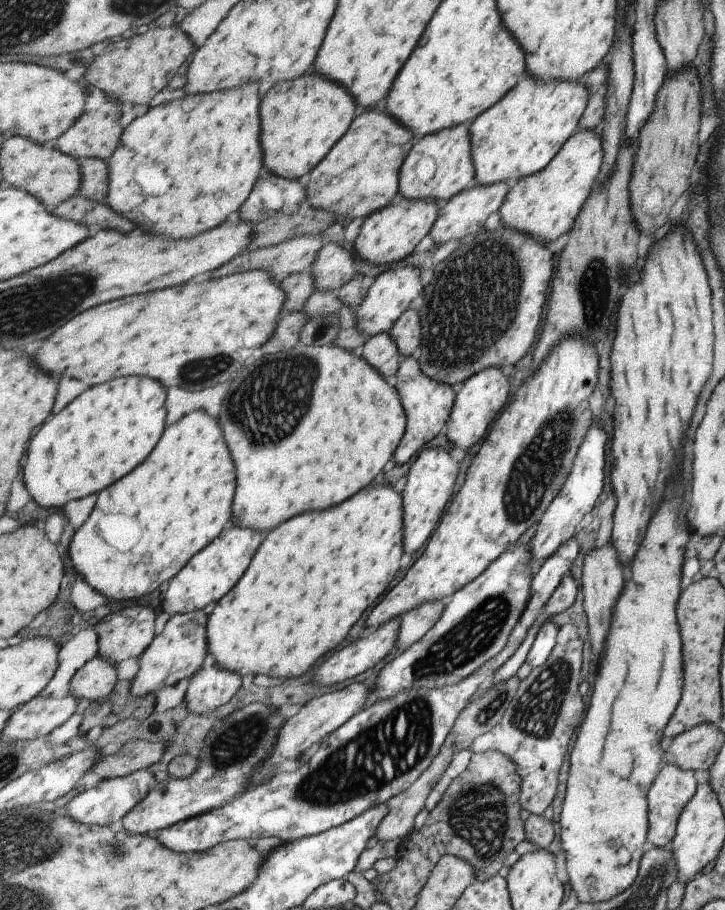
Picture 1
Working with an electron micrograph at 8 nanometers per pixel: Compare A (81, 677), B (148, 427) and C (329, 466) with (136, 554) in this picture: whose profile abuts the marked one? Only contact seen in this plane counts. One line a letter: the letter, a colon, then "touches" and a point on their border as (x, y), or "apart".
A: apart
B: touches (137, 467)
C: touches (234, 463)

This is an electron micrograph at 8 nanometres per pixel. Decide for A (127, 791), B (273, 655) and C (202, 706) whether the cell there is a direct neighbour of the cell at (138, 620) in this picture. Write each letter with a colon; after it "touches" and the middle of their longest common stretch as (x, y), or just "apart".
A: apart
B: apart
C: apart

